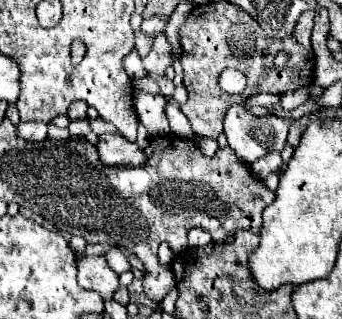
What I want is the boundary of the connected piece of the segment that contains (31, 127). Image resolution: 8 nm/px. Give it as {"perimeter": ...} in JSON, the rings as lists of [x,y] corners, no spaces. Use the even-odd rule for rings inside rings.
{"perimeter":[[[20,122],[16,126],[16,134],[24,140],[34,140],[34,142],[46,140],[46,136],[48,136],[44,122]]]}

